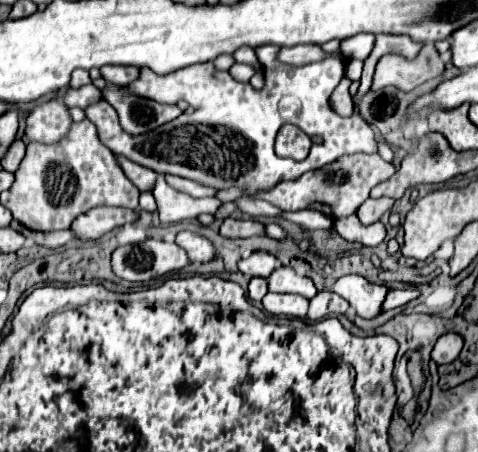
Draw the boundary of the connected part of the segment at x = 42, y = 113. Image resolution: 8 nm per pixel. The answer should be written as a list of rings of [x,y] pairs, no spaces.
[[[50,98],[46,102],[40,102],[30,116],[26,118],[26,136],[30,142],[40,142],[40,144],[56,144],[68,134],[68,126],[72,126],[72,116],[70,108],[62,98]]]

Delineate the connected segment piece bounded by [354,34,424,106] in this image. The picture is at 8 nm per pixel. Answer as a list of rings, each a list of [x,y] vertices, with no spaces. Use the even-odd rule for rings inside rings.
[[[378,34],[376,36],[376,46],[372,50],[372,54],[364,60],[364,72],[362,72],[362,80],[360,80],[360,88],[358,94],[354,96],[354,104],[358,106],[360,100],[364,98],[364,92],[370,90],[370,82],[374,76],[374,68],[378,64],[378,60],[384,54],[400,54],[404,58],[414,58],[420,52],[420,46],[424,46],[422,42],[414,42],[408,36],[396,36],[396,34]]]

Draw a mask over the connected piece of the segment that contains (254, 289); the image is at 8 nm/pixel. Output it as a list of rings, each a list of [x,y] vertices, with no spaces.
[[[252,278],[248,286],[248,296],[250,300],[262,300],[264,294],[268,294],[268,284],[264,278]]]

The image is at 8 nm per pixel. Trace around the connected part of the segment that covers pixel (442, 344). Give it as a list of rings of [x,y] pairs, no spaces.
[[[454,332],[444,334],[444,336],[440,336],[440,340],[436,342],[436,346],[432,350],[432,360],[436,364],[450,364],[458,358],[460,350],[462,350],[462,336],[454,334]]]

